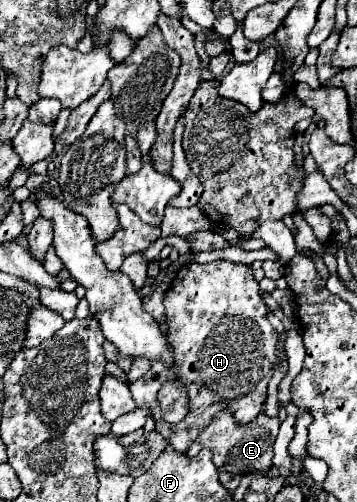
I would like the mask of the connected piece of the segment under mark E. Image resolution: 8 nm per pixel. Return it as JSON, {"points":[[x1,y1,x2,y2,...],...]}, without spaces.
{"points":[[220,410,210,426,194,440,194,444,188,448,188,456,196,456,202,448,212,450,214,464,218,470,226,470,232,474,256,474,266,472,272,466,272,446,278,436,278,418,270,418,268,414,258,414,256,420,248,424,238,424,228,410]]}

